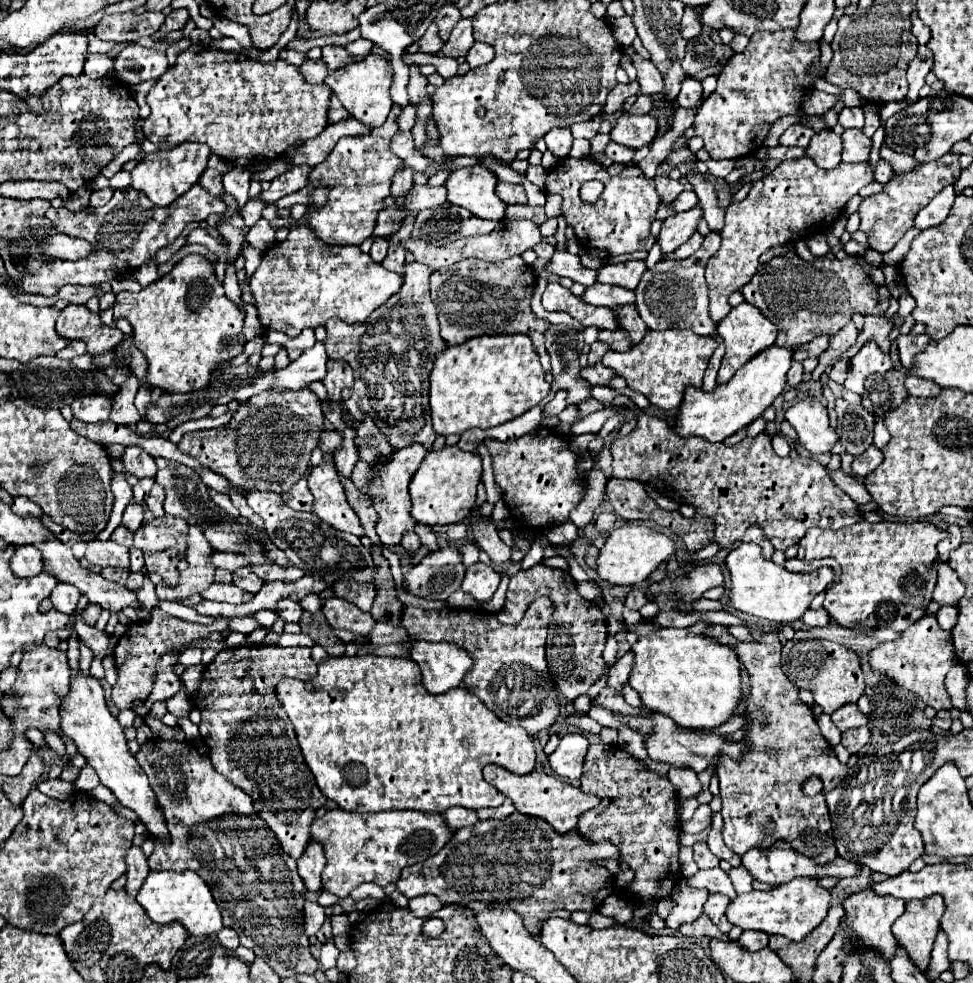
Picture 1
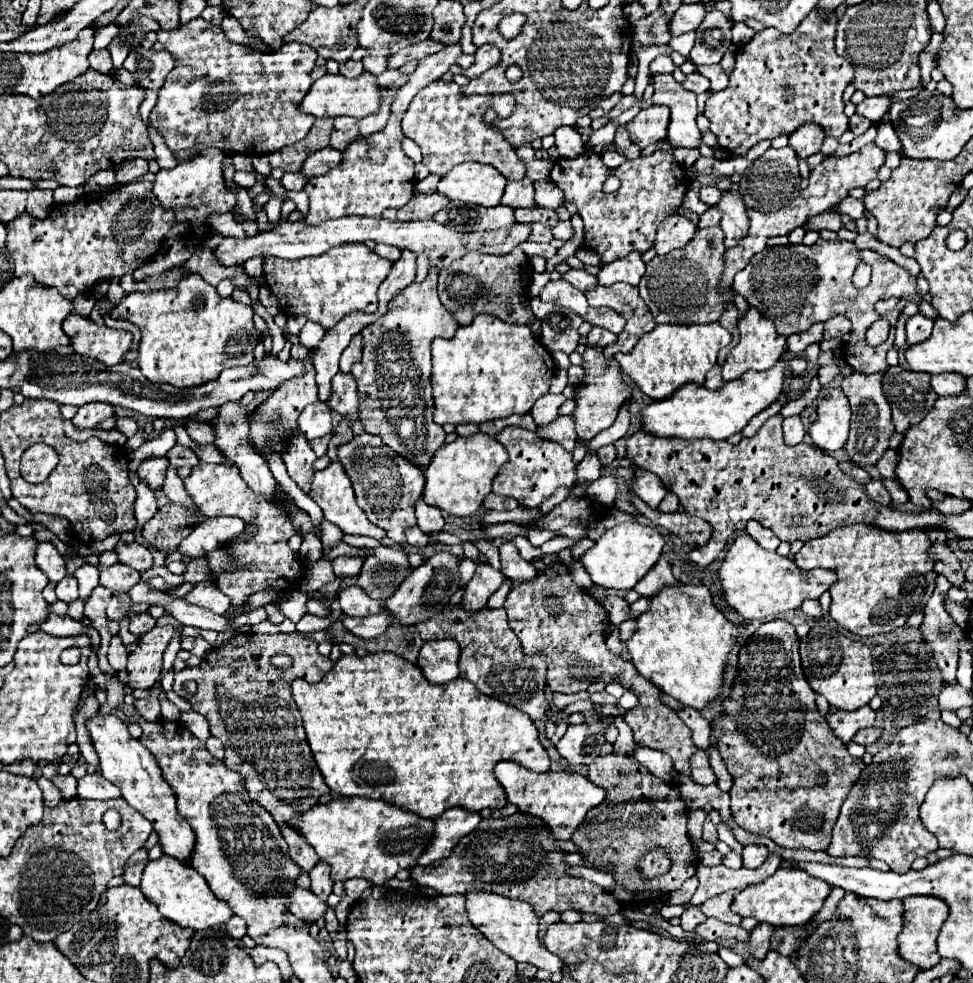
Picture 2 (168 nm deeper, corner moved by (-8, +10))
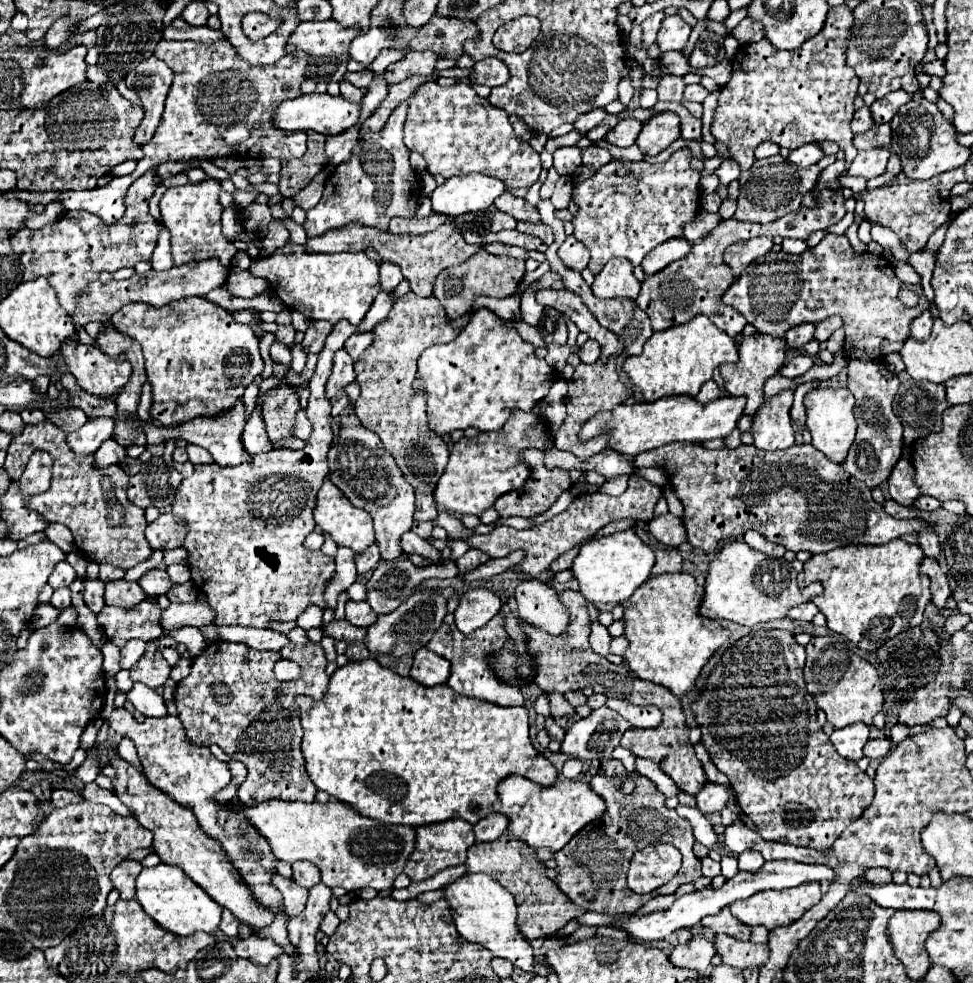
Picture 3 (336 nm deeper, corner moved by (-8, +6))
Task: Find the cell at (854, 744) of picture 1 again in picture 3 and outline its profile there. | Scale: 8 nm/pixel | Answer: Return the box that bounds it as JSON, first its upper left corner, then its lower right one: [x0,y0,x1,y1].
[865,738,891,758]

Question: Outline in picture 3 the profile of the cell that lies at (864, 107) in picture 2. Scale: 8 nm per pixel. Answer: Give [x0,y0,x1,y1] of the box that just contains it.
[871,90,913,124]

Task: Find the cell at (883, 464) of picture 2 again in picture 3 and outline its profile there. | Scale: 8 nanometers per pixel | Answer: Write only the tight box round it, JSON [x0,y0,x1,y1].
[889,458,919,506]

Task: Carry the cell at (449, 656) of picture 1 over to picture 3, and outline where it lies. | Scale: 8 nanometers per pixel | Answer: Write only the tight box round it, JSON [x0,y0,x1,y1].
[411,648,451,686]

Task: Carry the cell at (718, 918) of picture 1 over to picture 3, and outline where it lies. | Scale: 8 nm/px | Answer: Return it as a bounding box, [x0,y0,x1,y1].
[701,910,751,940]

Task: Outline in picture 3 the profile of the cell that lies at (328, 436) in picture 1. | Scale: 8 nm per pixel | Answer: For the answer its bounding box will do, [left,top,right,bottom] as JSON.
[291,410,311,440]

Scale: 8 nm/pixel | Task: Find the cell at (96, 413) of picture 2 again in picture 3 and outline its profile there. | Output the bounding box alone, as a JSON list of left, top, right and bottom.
[67,418,113,456]

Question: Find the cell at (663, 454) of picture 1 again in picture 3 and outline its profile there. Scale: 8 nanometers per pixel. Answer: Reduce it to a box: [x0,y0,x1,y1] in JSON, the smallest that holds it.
[633,442,929,554]

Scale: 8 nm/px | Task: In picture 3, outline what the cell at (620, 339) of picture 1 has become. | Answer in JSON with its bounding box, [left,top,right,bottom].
[579,340,599,364]

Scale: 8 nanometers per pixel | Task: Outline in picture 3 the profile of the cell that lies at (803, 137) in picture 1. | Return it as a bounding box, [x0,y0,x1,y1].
[789,144,823,168]

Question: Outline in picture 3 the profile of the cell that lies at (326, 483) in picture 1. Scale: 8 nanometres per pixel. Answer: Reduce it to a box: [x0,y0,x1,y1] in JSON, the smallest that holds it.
[315,478,375,552]

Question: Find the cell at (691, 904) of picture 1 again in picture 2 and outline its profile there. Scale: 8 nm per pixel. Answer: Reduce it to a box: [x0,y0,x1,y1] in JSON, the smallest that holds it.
[681,906,705,932]

